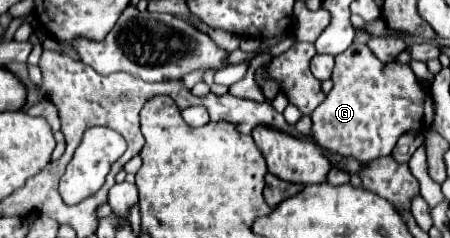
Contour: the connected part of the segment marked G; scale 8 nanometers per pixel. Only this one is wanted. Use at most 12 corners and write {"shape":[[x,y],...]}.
{"shape":[[366,44],[336,56],[312,138],[368,162],[432,128],[410,64]]}

